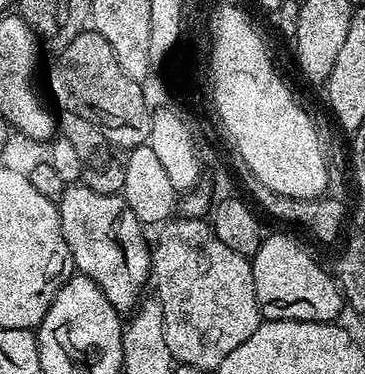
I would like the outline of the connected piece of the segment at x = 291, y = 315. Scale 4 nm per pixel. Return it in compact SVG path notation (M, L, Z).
M268 234L257 253L250 256L253 269L253 289L257 289L257 305L264 320L309 321L310 323L333 323L340 317L339 310L345 307L345 300L332 272L327 271L298 243L287 235Z

